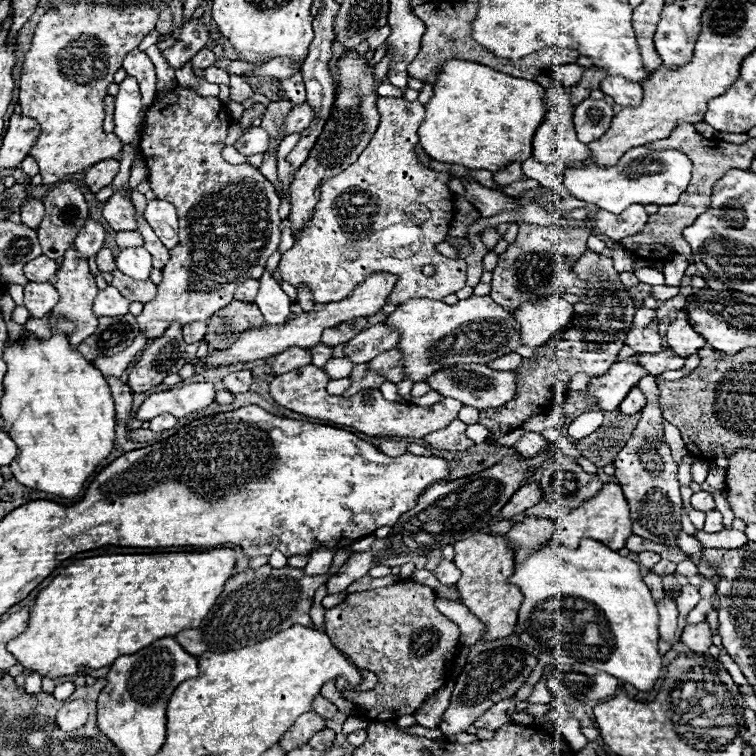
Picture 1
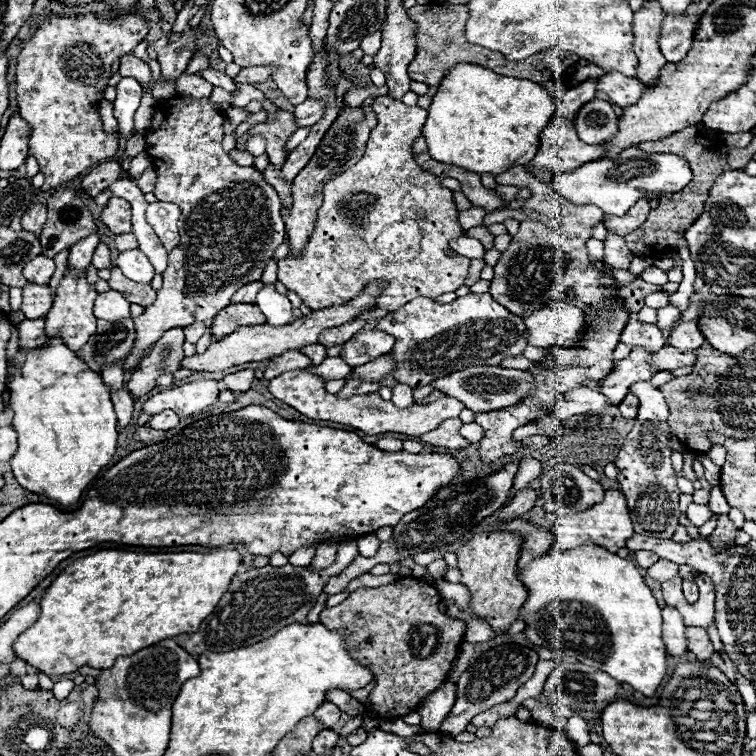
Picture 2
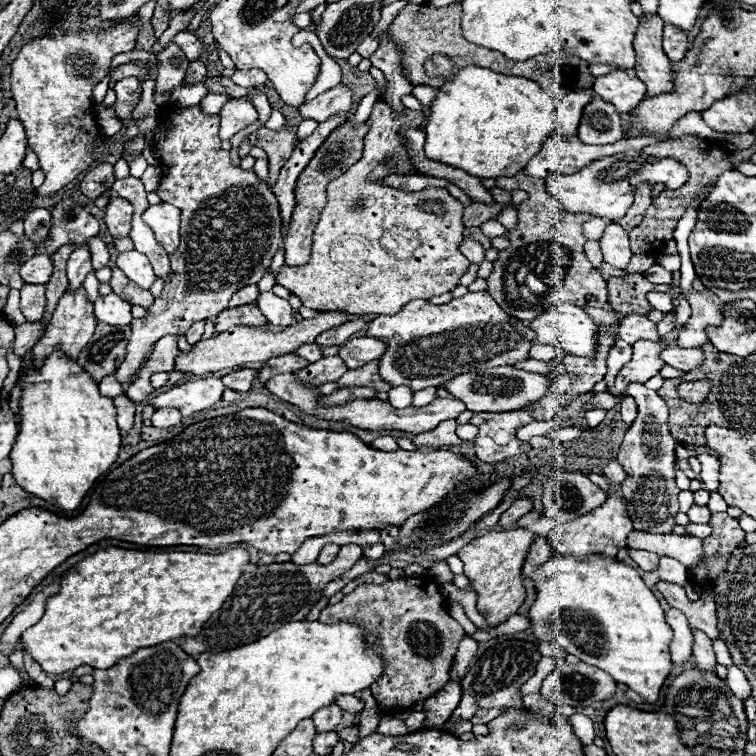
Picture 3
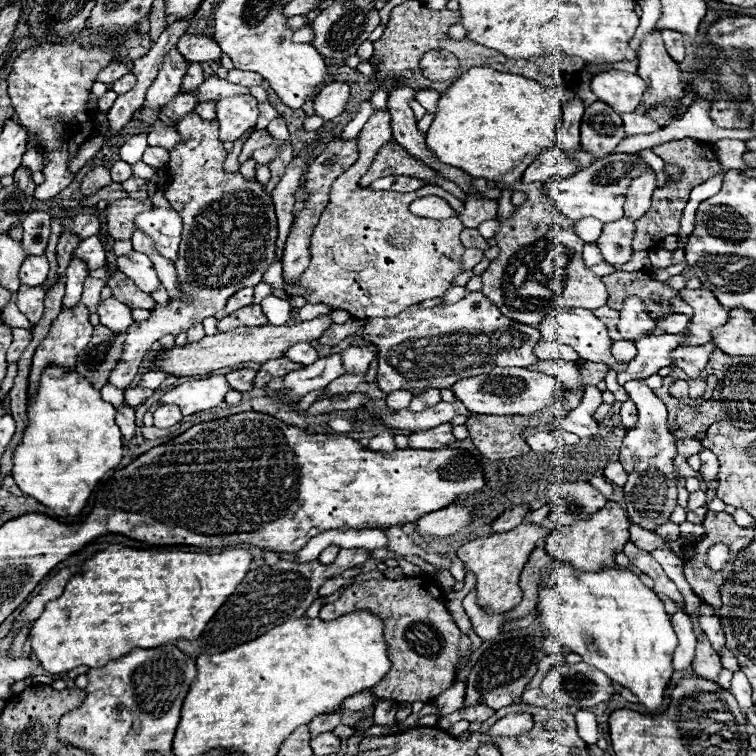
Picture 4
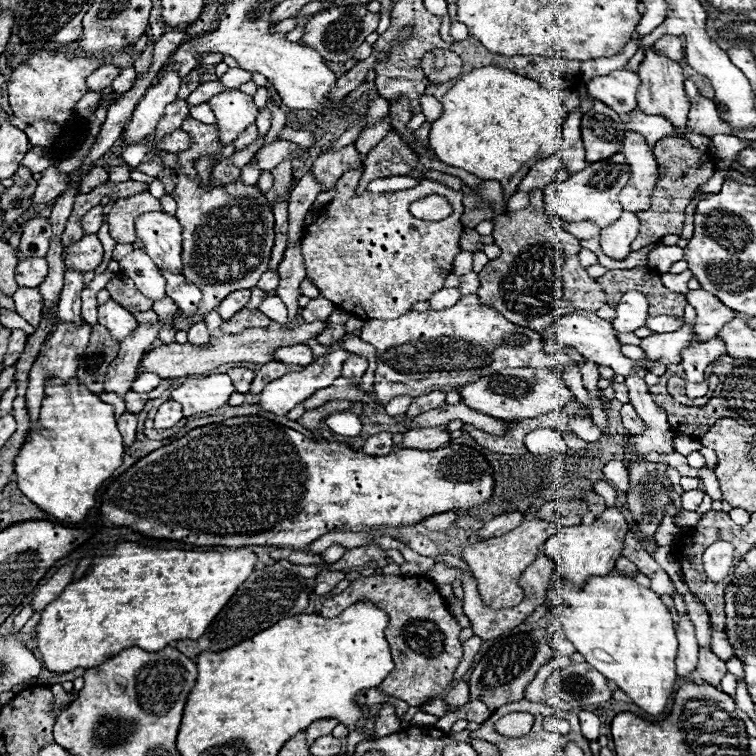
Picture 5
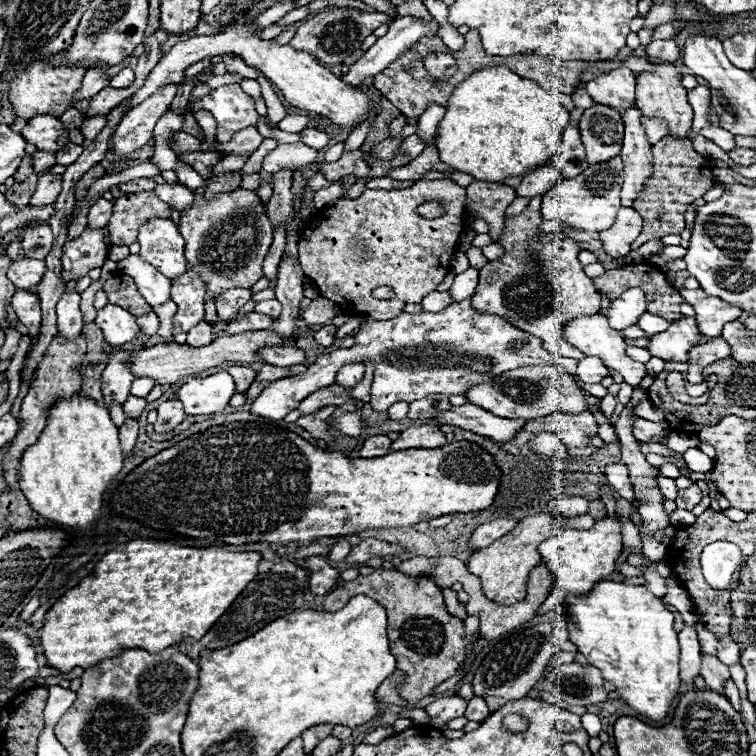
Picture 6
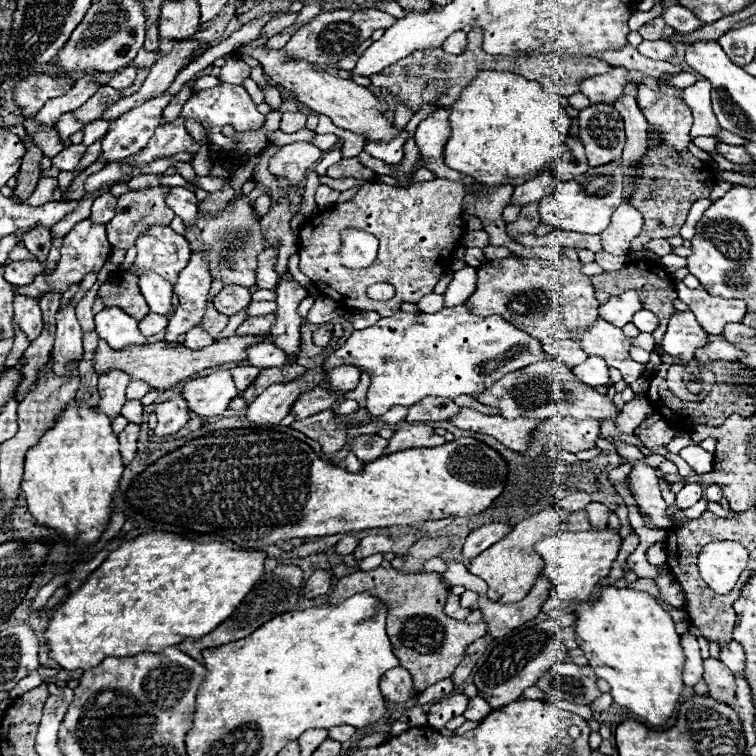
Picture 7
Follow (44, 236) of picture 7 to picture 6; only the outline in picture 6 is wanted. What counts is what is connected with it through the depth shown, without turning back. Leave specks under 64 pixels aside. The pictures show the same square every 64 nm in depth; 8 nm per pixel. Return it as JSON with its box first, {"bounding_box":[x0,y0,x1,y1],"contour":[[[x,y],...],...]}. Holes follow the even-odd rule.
{"bounding_box":[22,224,52,260],"contour":[[[36,224],[32,228],[26,228],[22,238],[22,250],[30,258],[44,260],[52,246],[52,230],[48,224]]]}

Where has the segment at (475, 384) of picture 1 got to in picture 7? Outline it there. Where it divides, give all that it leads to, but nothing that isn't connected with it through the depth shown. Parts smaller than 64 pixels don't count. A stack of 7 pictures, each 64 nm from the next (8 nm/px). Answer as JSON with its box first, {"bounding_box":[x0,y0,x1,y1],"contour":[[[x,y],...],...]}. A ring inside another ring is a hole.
{"bounding_box":[472,360,618,420],"contour":[[[542,360],[528,368],[522,368],[520,372],[510,372],[508,376],[502,376],[492,384],[492,388],[486,388],[480,396],[472,396],[484,406],[492,406],[498,410],[504,418],[540,418],[548,420],[552,416],[574,416],[578,420],[594,418],[594,420],[616,420],[618,410],[616,406],[604,396],[594,392],[590,386],[582,384],[572,370],[564,366],[560,360]]]}

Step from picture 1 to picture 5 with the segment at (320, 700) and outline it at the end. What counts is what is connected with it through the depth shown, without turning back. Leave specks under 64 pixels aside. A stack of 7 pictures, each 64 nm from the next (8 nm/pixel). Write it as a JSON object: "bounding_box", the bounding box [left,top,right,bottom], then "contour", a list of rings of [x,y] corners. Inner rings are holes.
{"bounding_box":[306,720,338,744],"contour":[[[316,720],[312,722],[308,728],[306,728],[306,738],[308,738],[308,744],[312,744],[316,738],[320,736],[326,736],[326,734],[332,734],[332,728],[338,724],[338,720]]]}

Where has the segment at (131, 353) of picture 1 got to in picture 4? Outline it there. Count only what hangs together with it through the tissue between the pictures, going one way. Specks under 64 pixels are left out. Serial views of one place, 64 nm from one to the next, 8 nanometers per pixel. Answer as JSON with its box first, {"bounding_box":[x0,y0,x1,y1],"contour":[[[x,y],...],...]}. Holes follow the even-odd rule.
{"bounding_box":[100,384,124,408],"contour":[[[110,384],[104,386],[104,390],[100,390],[100,394],[102,394],[102,398],[104,398],[106,402],[114,404],[114,408],[120,408],[122,402],[124,402],[124,390],[120,390],[120,388],[112,388]]]}

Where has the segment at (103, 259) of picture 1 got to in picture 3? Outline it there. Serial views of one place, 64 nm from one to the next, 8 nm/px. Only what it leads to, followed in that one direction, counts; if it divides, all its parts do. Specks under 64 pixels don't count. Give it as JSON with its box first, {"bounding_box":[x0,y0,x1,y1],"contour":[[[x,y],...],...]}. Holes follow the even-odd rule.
{"bounding_box":[90,236,110,270],"contour":[[[94,236],[90,242],[90,256],[92,256],[92,266],[94,270],[100,270],[104,266],[108,266],[108,260],[110,260],[110,254],[108,254],[108,246],[106,242],[102,242],[98,236]]]}

